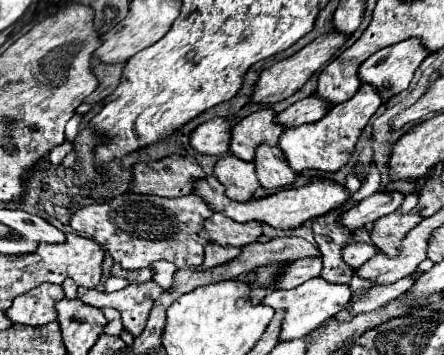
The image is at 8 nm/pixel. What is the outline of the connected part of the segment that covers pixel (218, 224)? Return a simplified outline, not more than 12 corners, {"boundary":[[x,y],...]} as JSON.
{"boundary":[[223,213],[203,223],[203,237],[243,247],[261,235],[261,223],[237,223]]}

